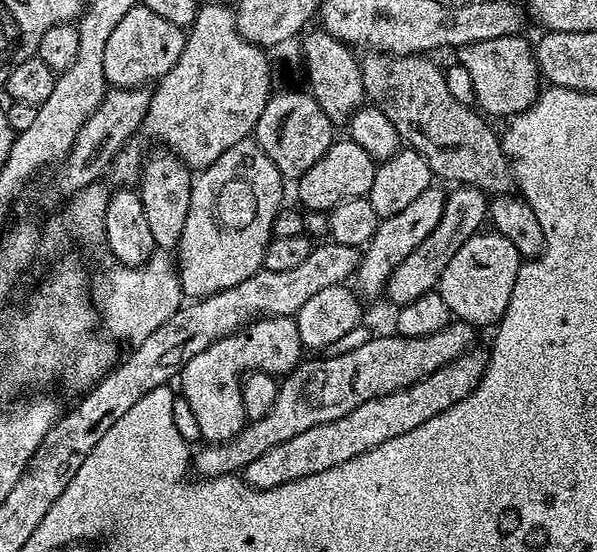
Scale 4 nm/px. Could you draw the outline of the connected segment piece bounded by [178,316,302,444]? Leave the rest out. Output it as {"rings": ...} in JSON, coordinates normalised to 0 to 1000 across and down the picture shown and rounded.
{"rings":[[[437,572],[409,589],[400,601],[374,609],[365,620],[345,627],[335,641],[325,641],[325,649],[318,649],[318,656],[312,656],[302,670],[298,710],[318,728],[340,795],[350,804],[370,804],[392,793],[392,786],[399,786],[412,766],[405,678],[481,678],[504,650],[506,625],[494,578],[487,572]]]}

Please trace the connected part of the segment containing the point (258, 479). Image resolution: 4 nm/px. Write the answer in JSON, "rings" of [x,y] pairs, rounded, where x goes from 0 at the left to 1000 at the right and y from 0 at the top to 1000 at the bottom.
{"rings":[[[792,627],[781,641],[760,649],[760,656],[747,656],[747,663],[727,670],[727,678],[709,681],[673,707],[606,728],[606,736],[586,743],[586,750],[559,764],[539,764],[539,772],[519,772],[513,786],[499,786],[446,815],[446,822],[425,830],[425,837],[409,848],[405,868],[420,884],[452,888],[479,873],[511,870],[519,859],[539,859],[539,851],[553,851],[553,844],[568,844],[571,837],[586,837],[586,830],[600,830],[600,822],[637,812],[640,801],[653,801],[653,793],[667,793],[680,786],[680,779],[715,768],[727,750],[754,743],[754,736],[774,728],[774,721],[796,710],[819,658],[819,639],[812,632],[809,638],[804,627]]]}

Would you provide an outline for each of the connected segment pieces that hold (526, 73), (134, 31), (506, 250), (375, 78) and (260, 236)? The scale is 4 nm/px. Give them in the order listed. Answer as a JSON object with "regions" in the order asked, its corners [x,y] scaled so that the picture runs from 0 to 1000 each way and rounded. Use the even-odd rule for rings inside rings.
{"regions":[[[[876,63],[821,69],[821,76],[794,76],[769,89],[767,112],[781,120],[787,141],[794,141],[794,170],[806,205],[819,212],[856,214],[899,187],[908,165],[908,139],[898,125],[893,82],[878,71]]],[[[231,4],[204,31],[204,40],[191,47],[191,56],[178,74],[178,92],[171,103],[171,127],[189,159],[238,159],[260,154],[263,145],[276,138],[305,105],[310,53],[291,47],[291,40],[278,40],[258,25],[258,18],[245,18],[238,4]]],[[[806,417],[784,433],[781,446],[754,467],[747,489],[740,489],[734,516],[740,547],[747,547],[762,578],[792,591],[829,591],[841,569],[848,569],[848,554],[854,554],[854,533],[873,476],[874,467],[854,431],[841,431],[829,417]]],[[[616,94],[611,103],[603,109],[611,176],[620,183],[621,194],[640,199],[640,207],[653,214],[672,255],[707,279],[707,286],[714,286],[725,321],[737,324],[739,319],[740,324],[752,326],[752,335],[757,337],[801,341],[812,351],[844,351],[859,339],[858,299],[844,275],[839,248],[831,248],[829,236],[816,225],[819,219],[796,194],[765,185],[755,174],[747,156],[744,123],[730,118],[722,100],[650,101],[645,94]]],[[[417,250],[385,264],[352,303],[340,306],[323,324],[318,344],[318,380],[312,380],[312,411],[305,415],[300,446],[291,451],[291,469],[298,480],[302,527],[310,538],[335,543],[372,525],[412,511],[427,493],[442,484],[446,446],[454,438],[459,395],[477,368],[477,321],[452,293],[427,252]]]]}

